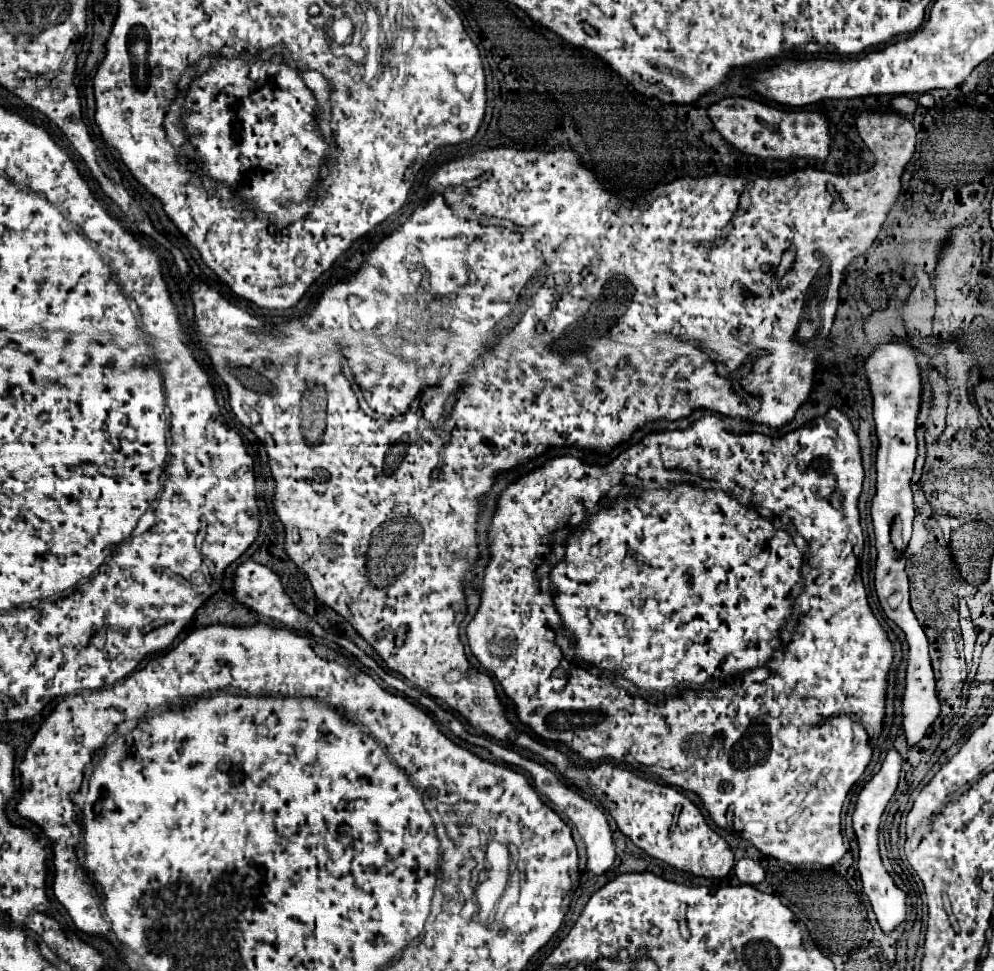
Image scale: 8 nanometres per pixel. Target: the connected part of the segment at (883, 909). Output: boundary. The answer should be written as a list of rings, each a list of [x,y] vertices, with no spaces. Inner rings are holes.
[[[893,749],[887,753],[881,771],[863,787],[863,791],[859,793],[857,805],[855,805],[855,813],[853,813],[853,829],[857,835],[857,843],[859,843],[859,875],[861,875],[861,883],[863,883],[863,891],[867,893],[873,911],[877,915],[879,927],[885,935],[893,933],[895,927],[899,927],[905,917],[907,917],[907,903],[905,903],[905,893],[895,885],[893,877],[887,873],[887,869],[883,867],[881,855],[879,855],[879,823],[881,823],[881,815],[889,803],[889,799],[893,797],[895,789],[897,789],[897,781],[899,781],[899,773],[901,773],[901,755]]]

